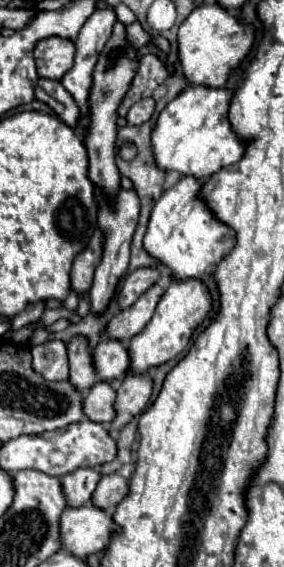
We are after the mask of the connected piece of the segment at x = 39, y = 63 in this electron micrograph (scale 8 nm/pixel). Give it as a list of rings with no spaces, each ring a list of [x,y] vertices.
[[[45,38],[39,40],[35,46],[35,66],[41,78],[61,80],[63,74],[73,66],[75,46],[71,40],[65,38]]]

